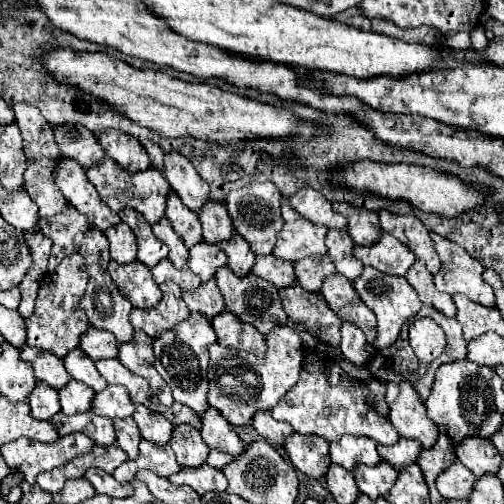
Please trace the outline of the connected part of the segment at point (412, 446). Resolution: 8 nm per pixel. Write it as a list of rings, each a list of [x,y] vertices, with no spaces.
[[[399,439],[395,445],[389,445],[389,447],[387,445],[377,447],[381,459],[387,461],[389,465],[393,465],[395,469],[403,469],[405,465],[415,463],[421,449],[423,447],[419,441],[407,441],[407,439]]]

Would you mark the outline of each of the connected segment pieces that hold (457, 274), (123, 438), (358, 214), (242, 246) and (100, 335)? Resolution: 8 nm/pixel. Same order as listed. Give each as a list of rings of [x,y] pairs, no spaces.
[[[431,233],[431,239],[441,259],[441,269],[437,275],[433,275],[435,287],[441,293],[461,293],[479,305],[495,307],[493,291],[481,277],[485,271],[483,265],[457,243],[451,243],[437,233]]]
[[[133,417],[127,419],[113,419],[113,427],[117,433],[117,441],[115,445],[121,447],[129,459],[137,457],[137,445],[141,441],[141,433],[133,421]]]
[[[335,203],[333,209],[347,217],[347,233],[355,245],[371,245],[381,239],[381,225],[375,211],[365,211],[363,207],[351,207],[347,203]]]
[[[231,235],[229,241],[219,243],[219,249],[227,255],[227,267],[237,273],[237,275],[249,275],[255,255],[251,253],[251,249],[247,247],[247,241],[241,235]]]
[[[89,327],[89,329],[83,333],[79,347],[81,347],[93,361],[117,357],[117,339],[115,339],[115,335],[111,335],[109,331],[103,331],[103,329]]]

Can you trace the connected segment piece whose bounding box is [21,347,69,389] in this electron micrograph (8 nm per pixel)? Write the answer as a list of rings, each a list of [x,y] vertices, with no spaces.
[[[29,347],[21,349],[21,357],[31,361],[33,369],[35,369],[35,377],[39,381],[45,381],[53,389],[61,389],[69,381],[69,373],[63,365],[63,359],[47,353],[47,351],[39,351],[39,349],[29,353]]]

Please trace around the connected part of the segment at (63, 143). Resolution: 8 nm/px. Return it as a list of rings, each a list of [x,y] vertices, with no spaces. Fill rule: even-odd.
[[[65,123],[65,125],[57,125],[53,127],[55,131],[55,143],[59,145],[61,155],[75,159],[77,163],[81,163],[85,169],[99,165],[99,161],[103,159],[103,147],[99,147],[97,137],[79,123]]]

